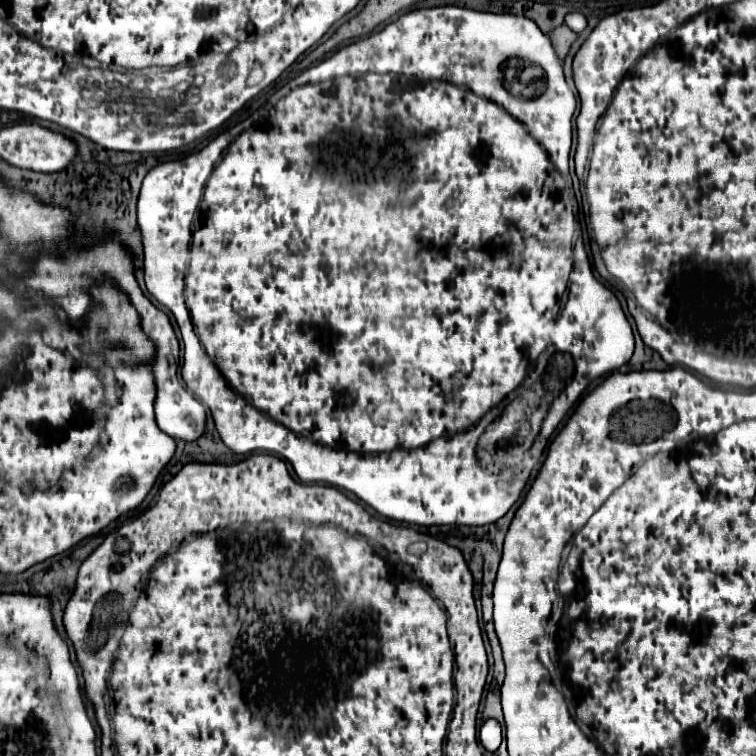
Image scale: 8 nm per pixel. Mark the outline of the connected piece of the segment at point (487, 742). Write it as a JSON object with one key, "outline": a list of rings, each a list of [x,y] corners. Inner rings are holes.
{"outline":[[[488,719],[482,727],[480,727],[480,741],[488,751],[496,751],[500,747],[502,741],[502,727],[496,719]]]}

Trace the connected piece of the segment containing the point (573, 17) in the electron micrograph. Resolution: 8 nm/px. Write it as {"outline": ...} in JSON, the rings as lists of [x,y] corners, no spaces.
{"outline":[[[572,11],[572,13],[566,13],[564,23],[566,23],[574,33],[580,33],[580,31],[584,31],[584,27],[586,27],[586,17],[584,17],[582,13]]]}

